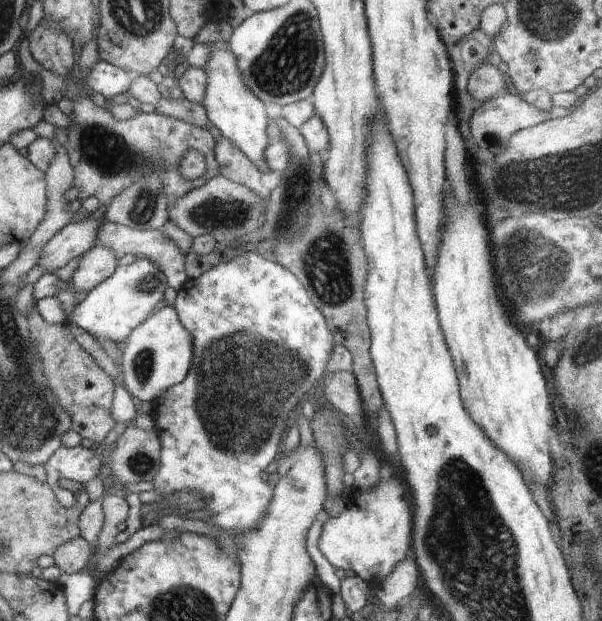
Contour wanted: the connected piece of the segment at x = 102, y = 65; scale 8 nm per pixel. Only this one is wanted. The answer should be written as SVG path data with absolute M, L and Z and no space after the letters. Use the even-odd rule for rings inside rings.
M100 60L93 67L90 76L84 79L84 82L91 91L100 93L107 100L114 99L114 97L118 98L118 95L128 91L128 85L132 85L126 70L104 60Z

